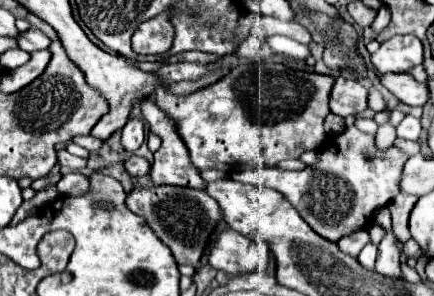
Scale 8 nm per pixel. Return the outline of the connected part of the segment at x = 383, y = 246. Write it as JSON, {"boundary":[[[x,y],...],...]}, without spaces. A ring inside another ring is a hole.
{"boundary":[[[386,233],[382,243],[378,245],[378,259],[376,259],[374,271],[384,277],[402,277],[400,251],[396,247],[396,237],[392,233]]]}

